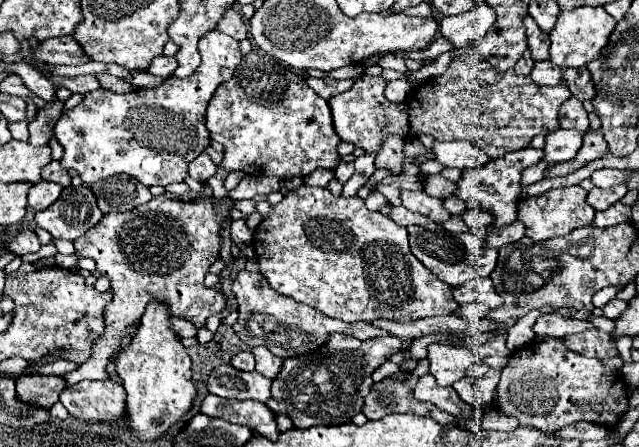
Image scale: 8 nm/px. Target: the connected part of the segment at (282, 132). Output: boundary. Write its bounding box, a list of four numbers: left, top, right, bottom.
[205,51,341,201]

